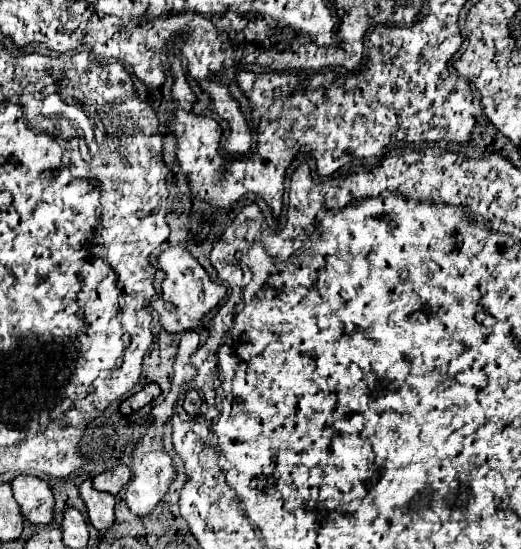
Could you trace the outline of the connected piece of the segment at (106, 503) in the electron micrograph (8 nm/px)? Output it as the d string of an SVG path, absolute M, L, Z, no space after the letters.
M91 480L83 482L81 488L81 498L85 500L87 504L87 516L89 516L89 522L101 530L101 532L107 532L113 522L115 522L115 514L113 514L113 506L115 506L115 496L113 494L105 494L105 492L99 492L91 486Z

